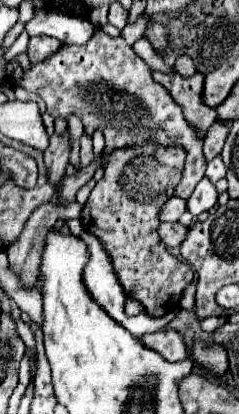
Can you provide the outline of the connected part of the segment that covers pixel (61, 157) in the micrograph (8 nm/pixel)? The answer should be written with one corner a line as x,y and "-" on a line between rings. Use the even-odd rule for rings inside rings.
69,131
53,133
51,143
49,143
47,151
45,151
45,165
49,169
49,181
53,185
57,181
61,181
61,177
65,175
69,155
71,155
71,135
69,135

